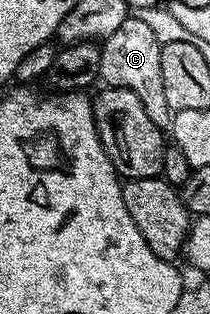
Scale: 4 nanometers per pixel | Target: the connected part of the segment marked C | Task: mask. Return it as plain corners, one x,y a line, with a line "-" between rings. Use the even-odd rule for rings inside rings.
129,16
116,32
104,39
100,46
98,74
106,86
128,88
128,92
133,92
140,104
144,104
144,112
148,112
152,124
166,128
172,121
172,112
168,108
168,99
164,97
164,75
160,68
164,42
142,18
145,17

